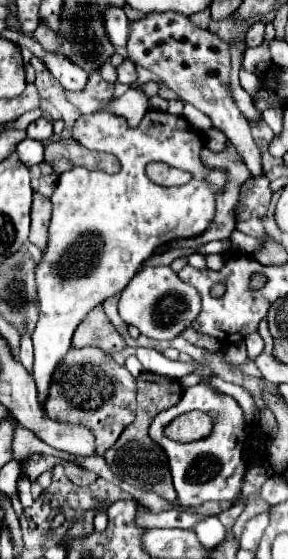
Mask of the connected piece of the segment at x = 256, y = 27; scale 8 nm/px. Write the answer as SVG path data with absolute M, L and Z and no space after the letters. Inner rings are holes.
M254 22L248 26L246 32L246 43L249 48L259 46L264 38L266 24L264 22Z

